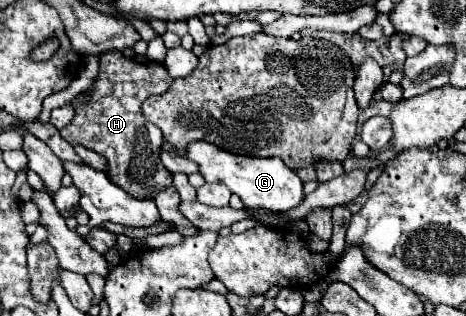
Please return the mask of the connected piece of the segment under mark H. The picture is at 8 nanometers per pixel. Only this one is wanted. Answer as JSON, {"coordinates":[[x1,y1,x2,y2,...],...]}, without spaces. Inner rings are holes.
{"coordinates":[[107,51,101,55,101,69,99,69,97,81,93,85,93,91,87,91,91,101,87,105,71,103,75,107,75,119,67,127,63,127,59,133,71,145,85,145,87,149,101,153,109,161,109,171,107,171,109,179,115,185,119,185,123,191,127,191,129,195,133,195,137,199,153,199,161,189,165,189,173,181,173,175,163,167,163,163,159,159,163,135,161,135,159,127,155,127,143,119,141,103,151,95,165,93,171,83,173,83,173,77,167,73,167,69,161,63,155,63,155,61,137,63,133,59,124,57,120,51]]}

